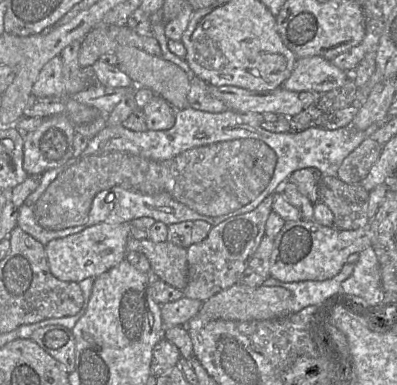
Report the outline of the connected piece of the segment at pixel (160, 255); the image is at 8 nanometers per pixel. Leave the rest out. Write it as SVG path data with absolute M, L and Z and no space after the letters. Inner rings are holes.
M130 237L127 242L127 252L139 252L145 255L150 263L154 277L165 283L183 290L188 281L187 250L169 241L153 242L151 239L137 240Z

